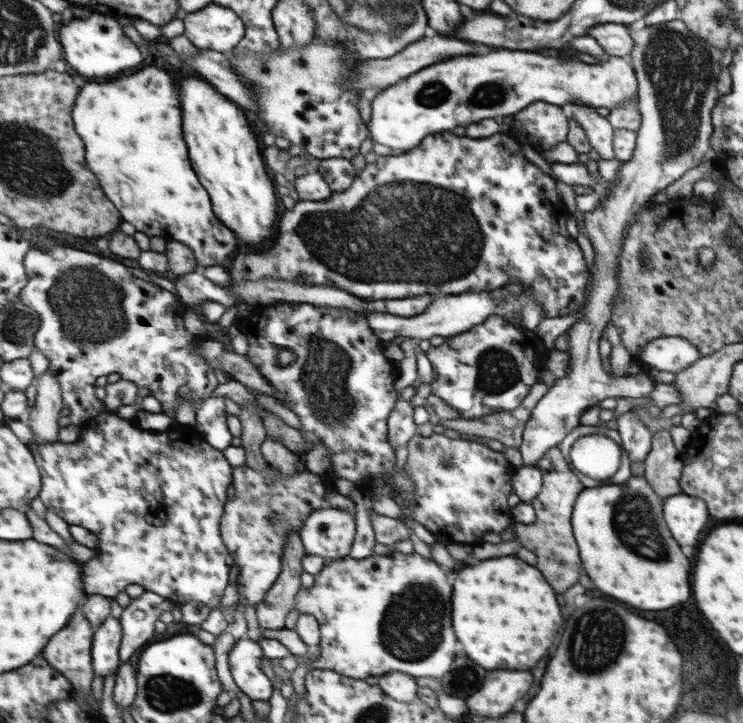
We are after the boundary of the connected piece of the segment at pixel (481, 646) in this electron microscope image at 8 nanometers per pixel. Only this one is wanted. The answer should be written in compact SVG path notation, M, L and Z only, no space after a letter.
M514 556L482 560L456 574L454 632L458 632L458 640L462 640L468 658L482 668L534 668L548 654L560 626L562 614L554 590L524 560Z

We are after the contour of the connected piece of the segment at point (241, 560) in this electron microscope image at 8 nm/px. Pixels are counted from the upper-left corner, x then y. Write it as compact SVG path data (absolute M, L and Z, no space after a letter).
M244 464L234 470L234 488L221 520L221 536L224 537L226 548L229 549L236 566L236 584L233 587L231 607L237 606L238 602L252 606L266 599L273 584L280 578L281 568L284 566L281 558L284 555L287 536L292 531L299 534L301 526L310 514L327 504L326 496L331 490L326 486L326 482L327 478L313 474L306 466L300 473L290 477L284 477L280 469L274 469L273 466L269 466L266 471L256 471Z

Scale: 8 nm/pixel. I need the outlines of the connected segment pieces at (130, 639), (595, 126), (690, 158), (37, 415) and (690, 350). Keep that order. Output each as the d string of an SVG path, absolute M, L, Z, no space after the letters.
M146 590L144 596L133 599L125 608L121 619L125 628L125 639L121 648L123 663L130 662L141 653L155 635L154 624L160 620L160 614L171 610L174 602L155 592Z
M568 103L565 107L568 116L573 118L589 138L594 148L604 160L615 158L613 151L614 128L607 117L603 117L591 106L580 103Z
M678 17L638 31L628 29L633 40L633 68L640 85L637 100L643 116L641 128L636 132L632 158L618 169L610 196L602 198L594 210L583 212L584 227L595 253L594 265L590 269L592 290L585 302L582 320L578 320L568 331L569 365L566 376L556 381L529 414L519 446L524 466L534 467L540 463L549 448L560 444L566 434L580 424L582 412L596 406L600 400L616 396L646 397L656 385L648 373L628 378L608 375L602 367L598 342L604 336L606 325L611 323L613 304L619 292L619 260L624 245L624 229L628 229L638 209L644 207L656 192L660 194L688 170L696 168L710 150L714 131L712 112L720 99L716 79L721 73L720 61L724 51L694 34Z
M47 370L37 380L38 395L31 411L30 426L35 433L35 439L30 445L60 443L60 418L64 412L65 392L58 375Z
M678 335L650 340L636 356L650 367L673 373L682 372L700 357L698 347Z

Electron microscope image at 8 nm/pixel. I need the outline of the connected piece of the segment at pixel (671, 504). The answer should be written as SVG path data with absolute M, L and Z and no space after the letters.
M680 493L664 500L666 524L674 532L674 540L682 546L696 546L700 534L708 524L706 501L700 497Z

